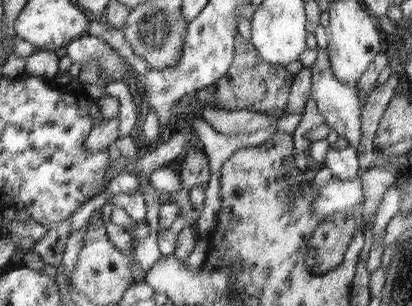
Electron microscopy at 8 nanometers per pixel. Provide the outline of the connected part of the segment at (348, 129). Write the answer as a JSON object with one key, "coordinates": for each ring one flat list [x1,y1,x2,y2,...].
{"coordinates":[[316,47,318,58,310,67,312,69,312,88,310,88,310,98,315,99,318,111,325,118,330,130,336,130,349,143,349,147,358,149,362,140,362,130,360,129,360,100,357,89,354,86,342,84,336,79,333,67,329,61,329,53,326,50]]}

